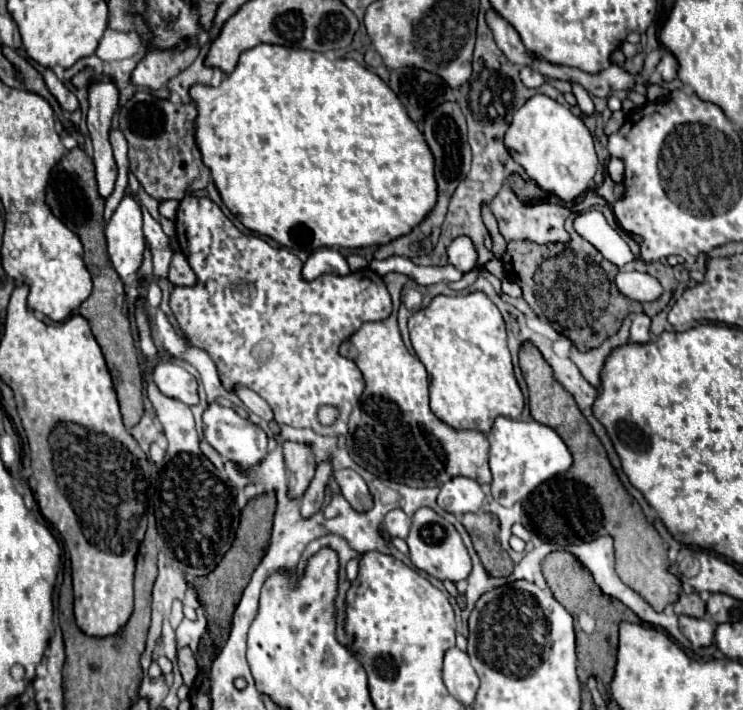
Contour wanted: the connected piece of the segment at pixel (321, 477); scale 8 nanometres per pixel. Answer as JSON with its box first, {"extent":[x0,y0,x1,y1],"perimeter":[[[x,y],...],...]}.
{"extent":[301,460,331,516],"perimeter":[[[329,460],[319,462],[315,478],[311,480],[309,488],[305,490],[305,494],[301,498],[301,514],[303,516],[313,516],[315,512],[319,512],[323,508],[325,486],[329,482],[329,476],[331,476],[331,462]]]}

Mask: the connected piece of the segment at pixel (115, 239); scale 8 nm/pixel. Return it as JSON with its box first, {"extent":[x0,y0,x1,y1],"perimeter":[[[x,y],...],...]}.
{"extent":[105,196,145,278],"perimeter":[[[125,196],[105,226],[107,252],[113,268],[121,278],[131,276],[143,262],[145,236],[141,206],[135,198]]]}

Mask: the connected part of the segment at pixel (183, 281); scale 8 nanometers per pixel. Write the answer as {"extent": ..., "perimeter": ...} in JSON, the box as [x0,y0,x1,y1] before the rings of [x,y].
{"extent":[167,254,197,286],"perimeter":[[[173,254],[169,272],[167,272],[167,280],[175,286],[195,286],[197,284],[197,276],[193,274],[193,270],[187,264],[187,258],[183,254]]]}

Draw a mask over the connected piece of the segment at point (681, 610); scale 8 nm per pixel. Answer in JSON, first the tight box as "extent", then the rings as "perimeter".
{"extent":[675,592,705,618],"perimeter":[[[691,592],[687,596],[681,596],[675,602],[675,612],[677,614],[687,614],[687,616],[695,616],[695,618],[703,618],[705,616],[705,602],[701,598],[701,594]]]}

